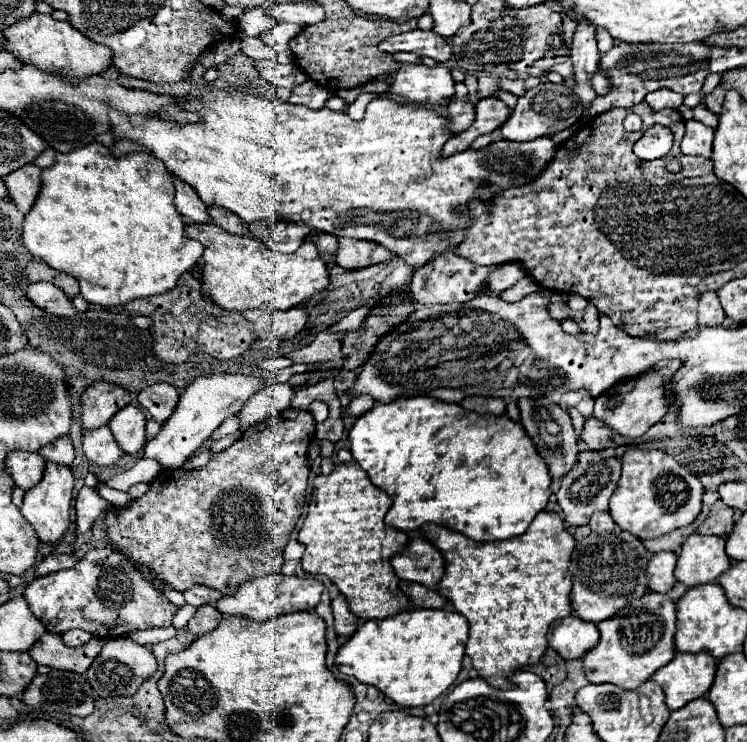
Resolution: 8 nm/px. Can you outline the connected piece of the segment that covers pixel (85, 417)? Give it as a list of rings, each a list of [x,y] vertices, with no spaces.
[[[97,381],[85,389],[81,395],[81,421],[83,429],[97,429],[107,425],[109,419],[131,403],[129,391],[115,383]]]

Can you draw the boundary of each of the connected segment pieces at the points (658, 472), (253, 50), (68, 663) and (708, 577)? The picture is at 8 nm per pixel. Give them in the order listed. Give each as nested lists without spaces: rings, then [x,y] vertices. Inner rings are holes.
[[[627,449],[621,461],[623,473],[609,501],[609,515],[623,531],[645,541],[695,521],[701,511],[703,485],[671,455],[661,449]],[[657,495],[661,495],[661,501]]]
[[[243,37],[241,51],[251,59],[271,59],[275,57],[273,49],[261,41],[261,37]]]
[[[45,633],[41,639],[31,647],[31,657],[37,665],[47,665],[61,671],[73,671],[73,673],[85,673],[93,659],[99,655],[103,647],[103,641],[93,637],[87,645],[69,649],[63,645],[61,635]]]
[[[693,533],[681,545],[675,579],[687,587],[713,583],[729,569],[729,565],[731,561],[725,553],[725,539]]]

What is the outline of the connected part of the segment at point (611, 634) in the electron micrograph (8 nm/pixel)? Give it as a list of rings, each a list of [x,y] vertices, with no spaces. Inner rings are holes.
[[[647,593],[597,627],[601,633],[599,643],[583,657],[583,669],[591,683],[613,683],[621,689],[637,689],[675,655],[675,603],[667,595]]]

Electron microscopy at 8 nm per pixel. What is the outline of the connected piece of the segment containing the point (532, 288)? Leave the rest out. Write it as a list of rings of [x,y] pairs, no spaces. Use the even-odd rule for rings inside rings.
[[[525,275],[521,281],[517,281],[511,289],[507,289],[505,293],[499,295],[499,299],[507,301],[507,303],[515,303],[515,301],[521,301],[521,297],[529,295],[529,293],[535,293],[539,289],[539,285],[533,281],[533,277]]]

